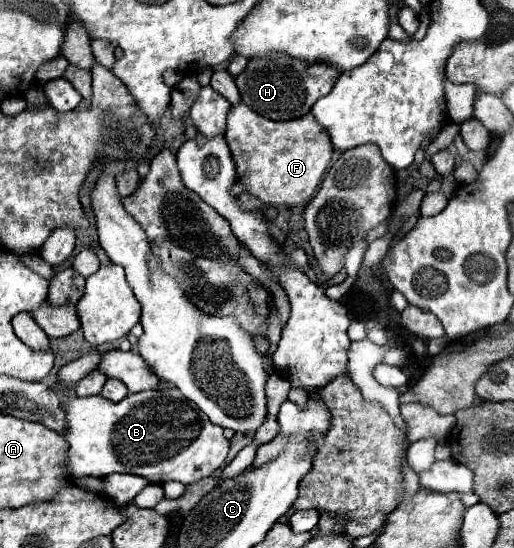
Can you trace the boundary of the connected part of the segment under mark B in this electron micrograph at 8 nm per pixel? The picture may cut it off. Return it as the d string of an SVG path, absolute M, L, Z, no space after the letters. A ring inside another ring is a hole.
M177 387L139 391L119 403L111 403L101 395L71 397L63 411L67 421L63 437L69 443L67 471L71 479L103 479L111 473L131 473L157 485L167 481L189 485L213 475L229 453L223 427L211 423Z

